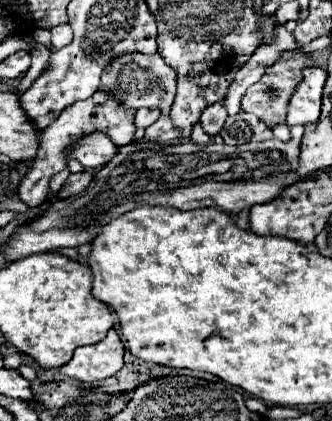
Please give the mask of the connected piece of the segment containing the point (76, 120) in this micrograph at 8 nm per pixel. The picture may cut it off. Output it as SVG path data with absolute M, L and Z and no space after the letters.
M95 92L91 98L87 100L79 100L73 102L71 106L67 106L55 120L51 126L45 128L45 134L41 134L41 148L37 152L37 158L31 164L29 174L23 176L21 184L19 184L19 198L27 204L27 206L39 206L47 194L49 194L49 178L57 172L61 172L67 162L63 158L63 148L73 144L75 140L79 140L85 134L93 134L93 132L105 132L117 146L129 144L133 140L135 134L135 126L133 126L133 114L135 110L125 110L121 108L121 104L105 94L105 92Z

